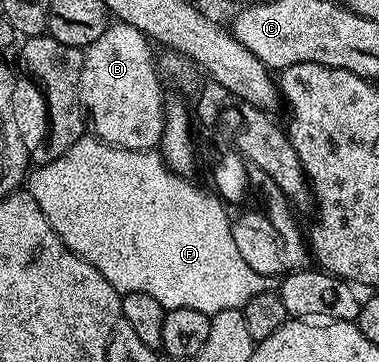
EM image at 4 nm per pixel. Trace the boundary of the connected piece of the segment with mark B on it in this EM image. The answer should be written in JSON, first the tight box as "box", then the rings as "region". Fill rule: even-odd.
{"box":[79,22,167,152],"region":[[[120,22],[110,23],[95,42],[83,49],[85,57],[79,78],[81,107],[92,135],[104,144],[140,152],[160,145],[167,100],[161,97],[162,81],[152,50],[148,36],[135,30],[135,26]]]}

